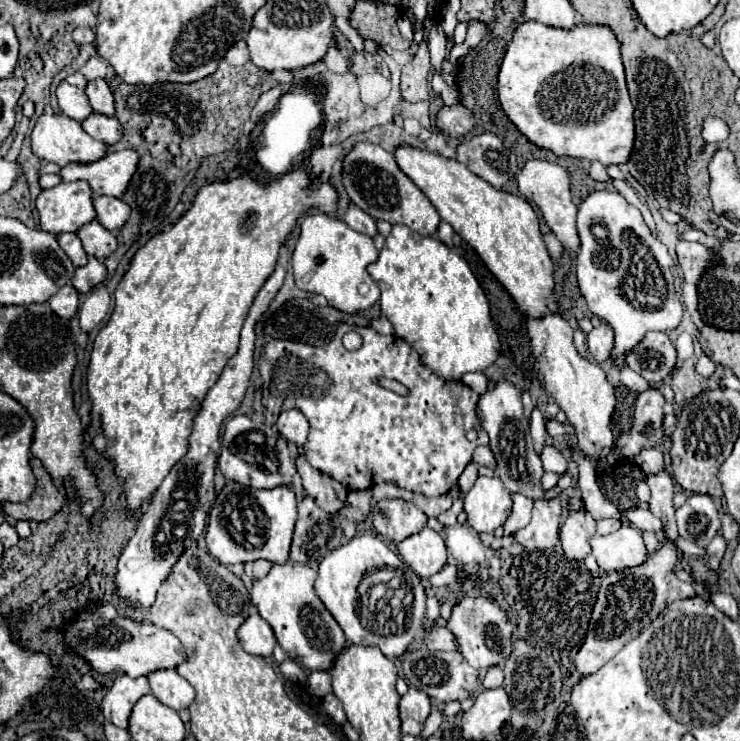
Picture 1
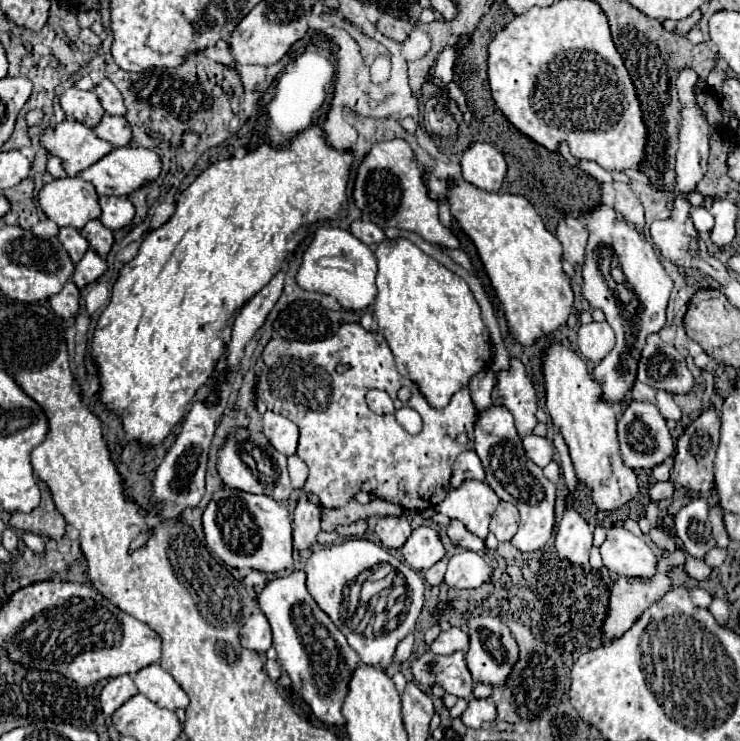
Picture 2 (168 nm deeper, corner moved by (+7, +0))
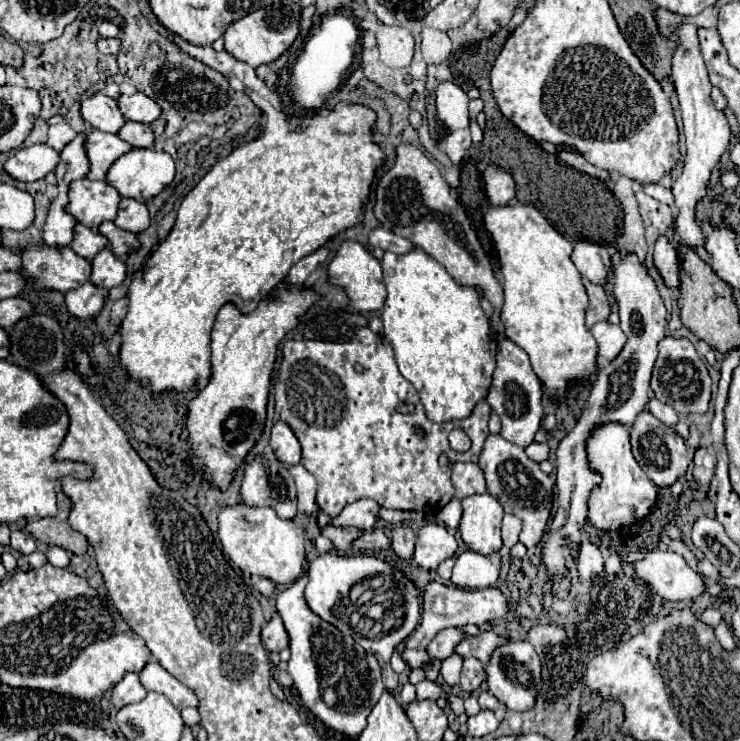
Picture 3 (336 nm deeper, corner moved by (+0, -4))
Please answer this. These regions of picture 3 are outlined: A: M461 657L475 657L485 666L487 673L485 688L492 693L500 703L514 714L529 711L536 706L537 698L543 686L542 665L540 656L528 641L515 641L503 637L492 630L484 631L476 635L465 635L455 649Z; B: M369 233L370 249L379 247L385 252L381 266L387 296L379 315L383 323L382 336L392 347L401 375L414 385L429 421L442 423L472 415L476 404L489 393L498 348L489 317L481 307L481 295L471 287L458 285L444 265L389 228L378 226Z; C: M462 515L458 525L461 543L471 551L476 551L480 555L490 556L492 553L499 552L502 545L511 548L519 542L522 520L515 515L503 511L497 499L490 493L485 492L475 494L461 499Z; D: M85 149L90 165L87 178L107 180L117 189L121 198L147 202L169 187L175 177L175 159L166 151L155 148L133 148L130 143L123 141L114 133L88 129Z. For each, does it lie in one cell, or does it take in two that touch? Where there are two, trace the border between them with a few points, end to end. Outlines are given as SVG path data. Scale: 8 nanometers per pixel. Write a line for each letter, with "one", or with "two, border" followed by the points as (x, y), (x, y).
A: two, border (508, 639), (492, 652), (489, 660), (484, 665)
B: two, border (415, 248), (403, 254), (397, 254), (390, 250), (385, 252)
C: two, border (505, 512), (502, 515), (500, 525), (500, 537), (503, 544)
D: two, border (132, 148), (122, 154), (109, 167), (105, 175), (106, 179)

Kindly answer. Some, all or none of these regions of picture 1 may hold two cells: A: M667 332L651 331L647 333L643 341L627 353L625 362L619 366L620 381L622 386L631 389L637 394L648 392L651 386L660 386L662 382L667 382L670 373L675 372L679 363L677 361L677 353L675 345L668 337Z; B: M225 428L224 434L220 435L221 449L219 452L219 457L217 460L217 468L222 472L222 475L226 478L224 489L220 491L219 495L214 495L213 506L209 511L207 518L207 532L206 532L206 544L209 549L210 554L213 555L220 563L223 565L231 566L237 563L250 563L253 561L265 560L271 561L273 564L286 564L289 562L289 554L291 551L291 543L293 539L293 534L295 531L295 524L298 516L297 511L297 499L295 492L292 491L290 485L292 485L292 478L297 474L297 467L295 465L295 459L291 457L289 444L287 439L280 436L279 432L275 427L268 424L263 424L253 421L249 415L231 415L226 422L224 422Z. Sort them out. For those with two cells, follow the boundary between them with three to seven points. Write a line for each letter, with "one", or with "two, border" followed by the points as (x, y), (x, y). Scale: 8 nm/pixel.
A: two, border (624, 363), (640, 374), (651, 385)
B: two, border (226, 480), (231, 479), (259, 489), (272, 488), (278, 485), (289, 486)

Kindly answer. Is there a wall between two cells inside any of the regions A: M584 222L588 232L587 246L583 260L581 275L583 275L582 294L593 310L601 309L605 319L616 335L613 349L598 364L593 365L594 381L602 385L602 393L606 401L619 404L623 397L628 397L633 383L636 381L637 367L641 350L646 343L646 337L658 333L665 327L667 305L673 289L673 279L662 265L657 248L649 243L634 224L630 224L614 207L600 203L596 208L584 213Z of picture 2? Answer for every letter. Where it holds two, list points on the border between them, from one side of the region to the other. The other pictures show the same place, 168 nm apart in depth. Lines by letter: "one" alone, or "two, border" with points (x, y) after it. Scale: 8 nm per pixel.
A: one

